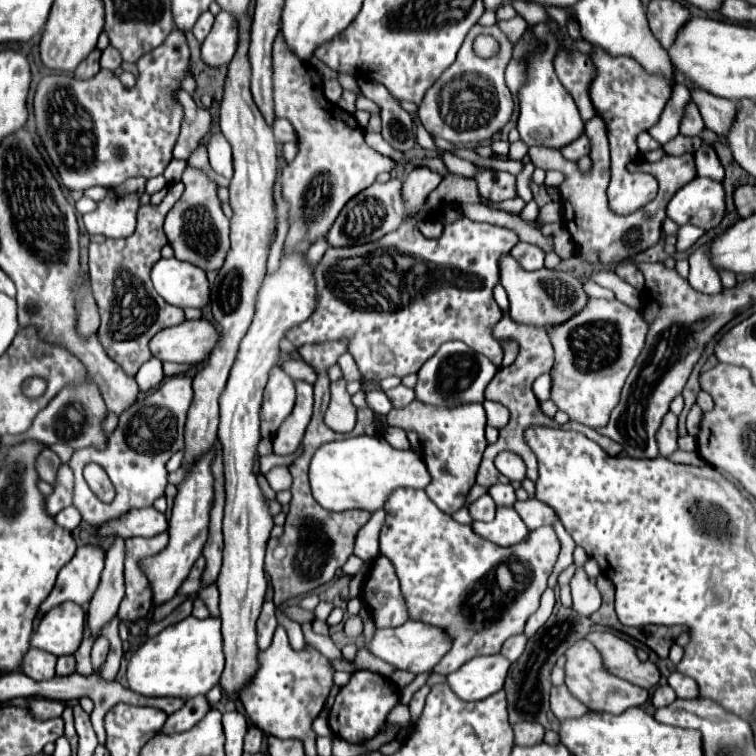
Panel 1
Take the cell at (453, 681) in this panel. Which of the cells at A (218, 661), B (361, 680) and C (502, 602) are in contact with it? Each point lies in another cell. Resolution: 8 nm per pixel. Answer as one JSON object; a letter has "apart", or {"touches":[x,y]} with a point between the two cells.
{"A":"apart","B":"apart","C":{"touches":[470,659]}}

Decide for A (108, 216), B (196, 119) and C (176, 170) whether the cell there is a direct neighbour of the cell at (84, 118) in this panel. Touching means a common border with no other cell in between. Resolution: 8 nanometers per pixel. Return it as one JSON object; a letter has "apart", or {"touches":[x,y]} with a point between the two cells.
{"A":{"touches":[128,178]},"B":{"touches":[180,121]},"C":{"touches":[166,165]}}

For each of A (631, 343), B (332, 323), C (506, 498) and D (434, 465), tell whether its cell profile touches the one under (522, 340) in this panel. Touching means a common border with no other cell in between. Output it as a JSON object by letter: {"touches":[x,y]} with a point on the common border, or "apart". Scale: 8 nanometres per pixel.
{"A":{"touches":[552,348]},"B":{"touches":[493,326]},"C":{"touches":[498,483]},"D":{"touches":[480,463]}}

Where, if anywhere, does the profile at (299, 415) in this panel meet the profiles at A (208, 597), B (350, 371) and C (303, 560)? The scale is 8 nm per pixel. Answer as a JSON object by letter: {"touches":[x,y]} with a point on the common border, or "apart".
{"A":"apart","B":"apart","C":{"touches":[311,414]}}

